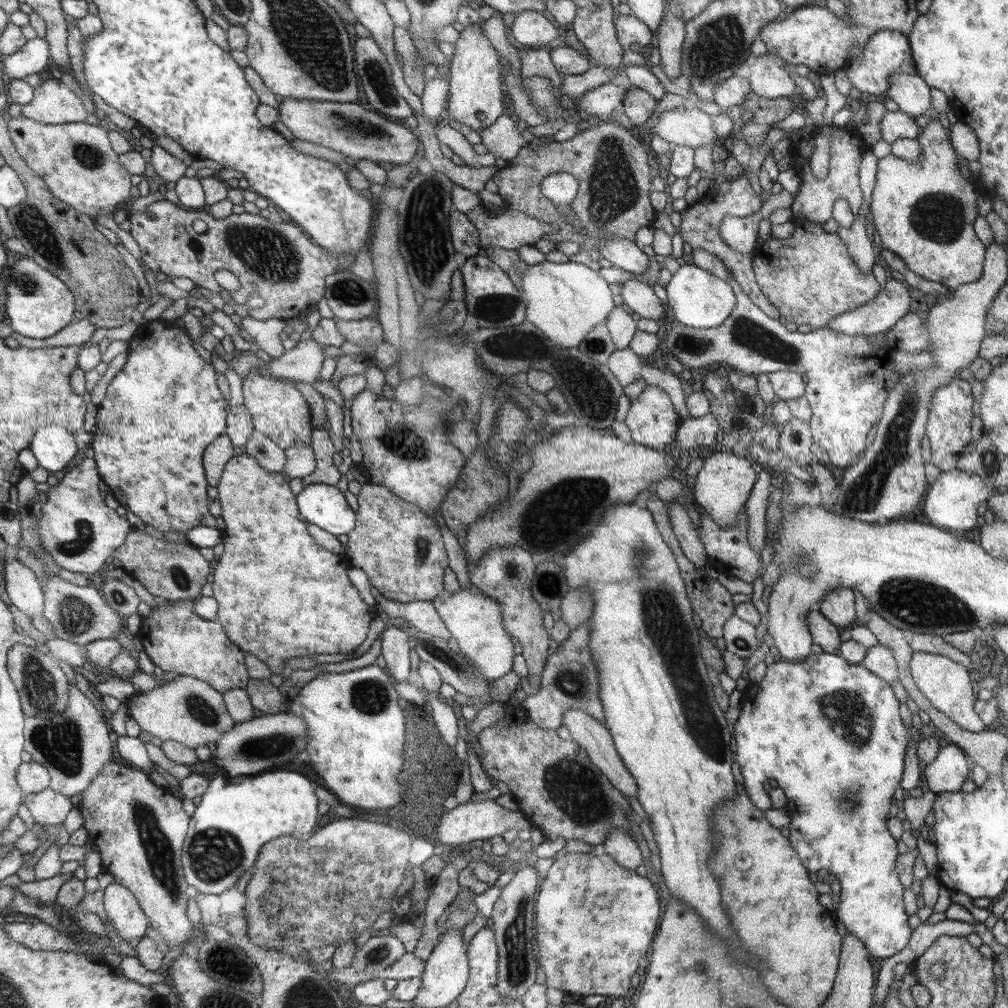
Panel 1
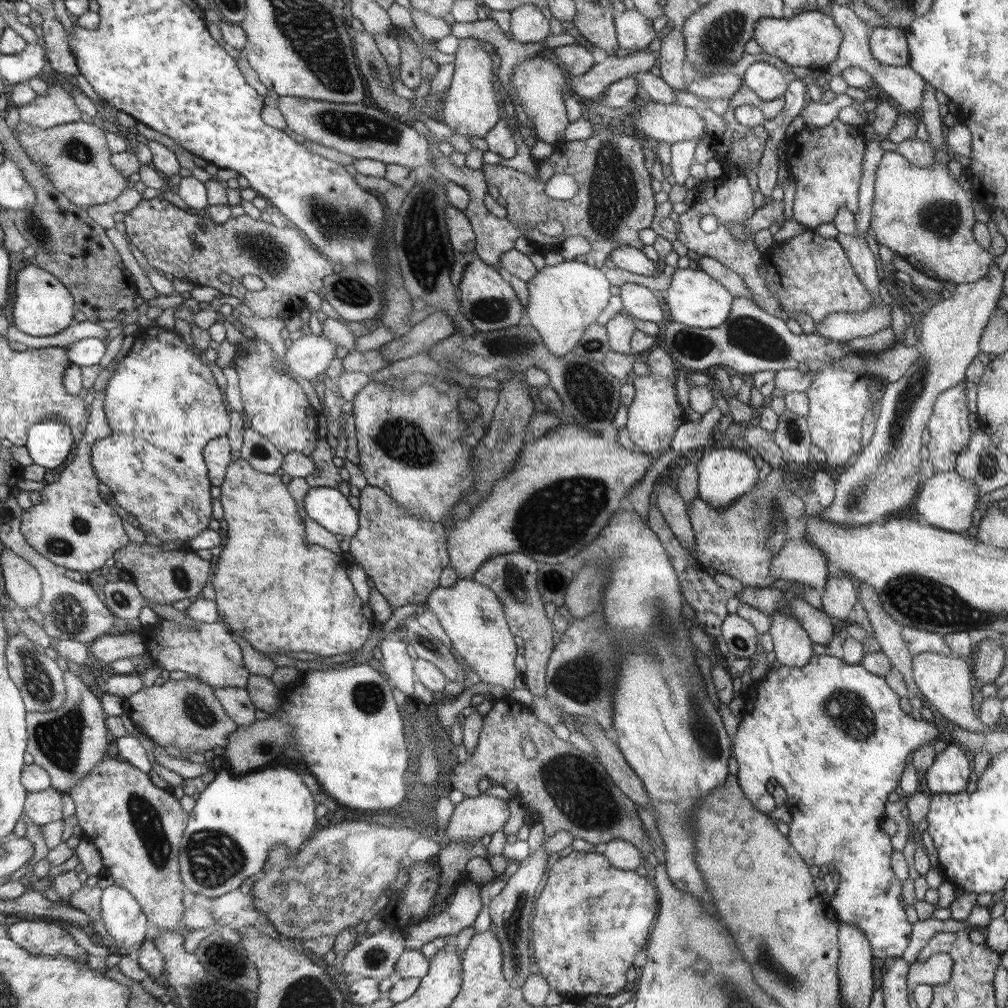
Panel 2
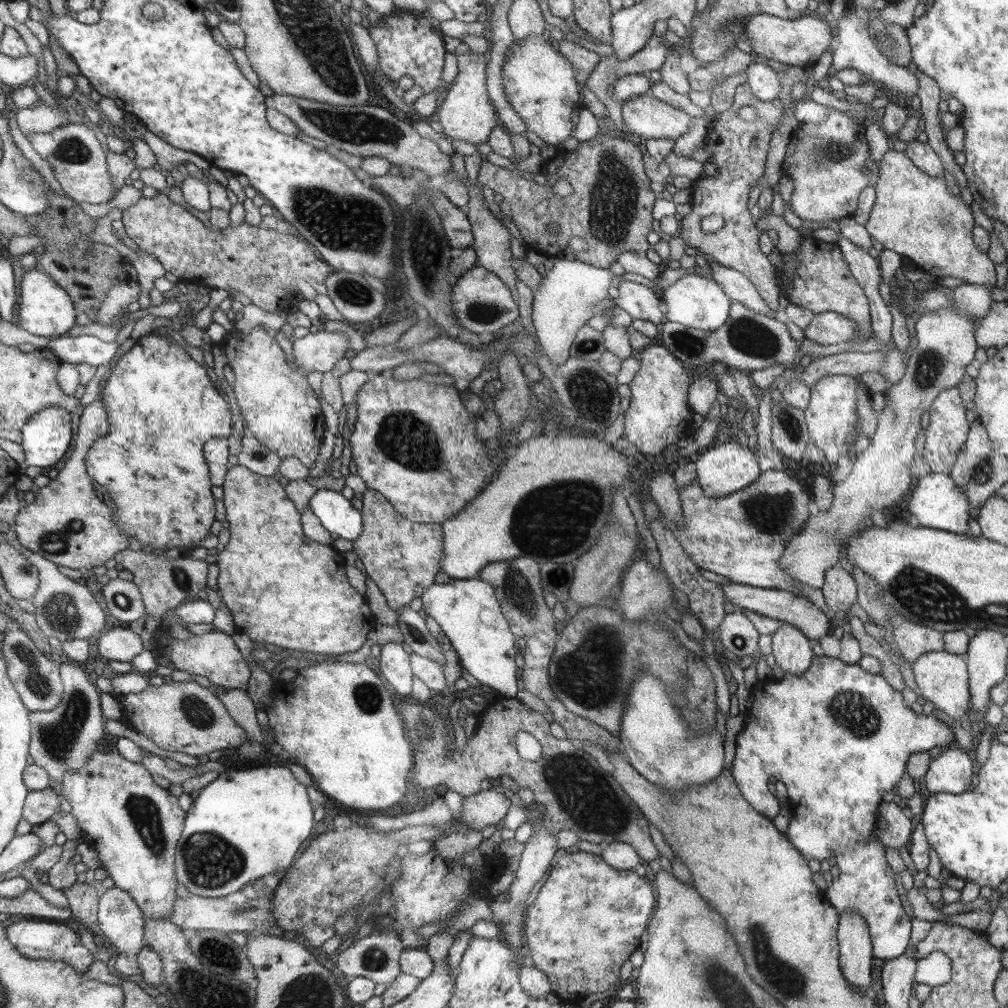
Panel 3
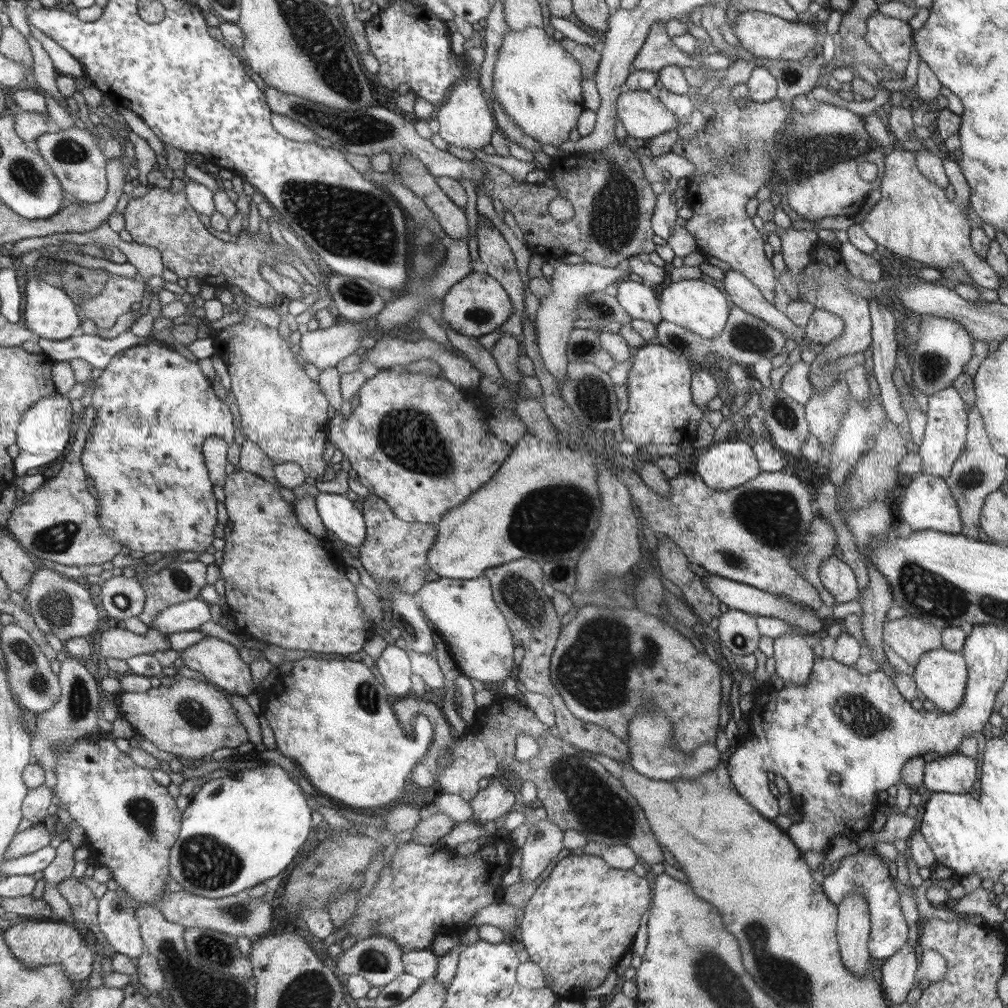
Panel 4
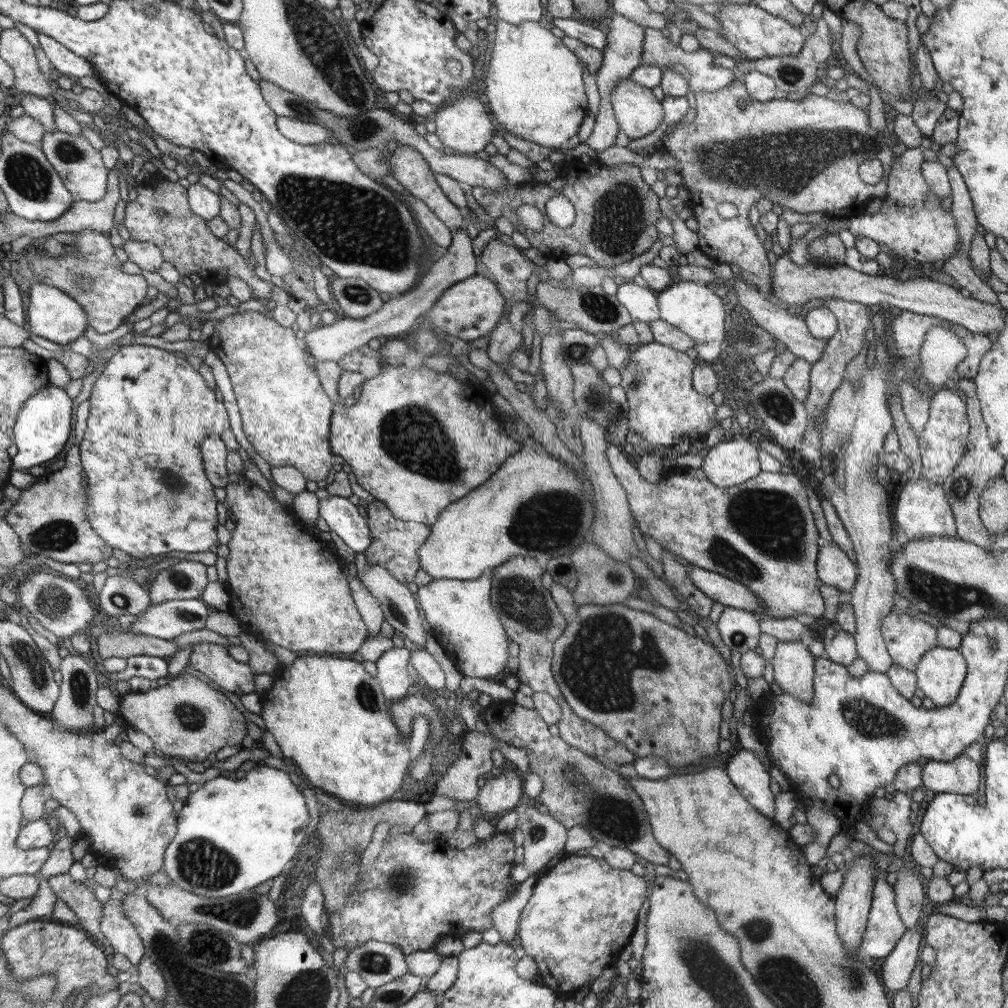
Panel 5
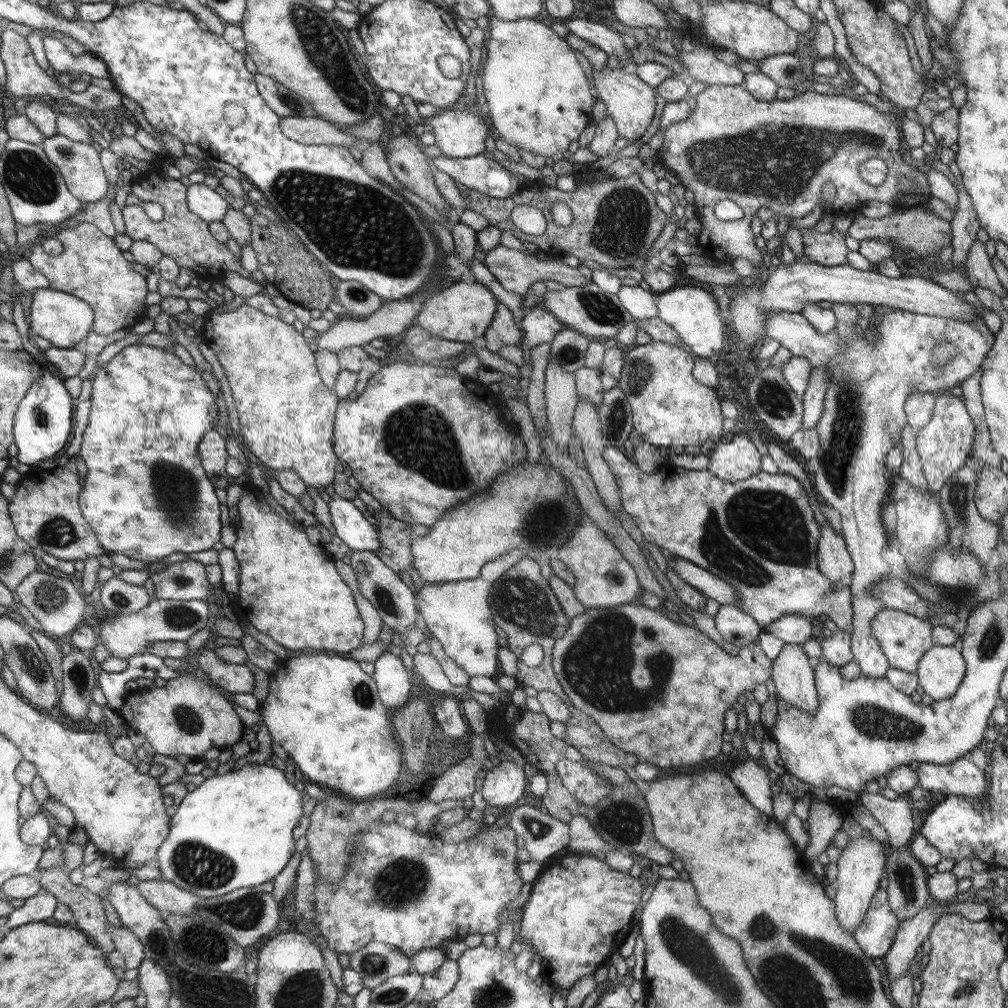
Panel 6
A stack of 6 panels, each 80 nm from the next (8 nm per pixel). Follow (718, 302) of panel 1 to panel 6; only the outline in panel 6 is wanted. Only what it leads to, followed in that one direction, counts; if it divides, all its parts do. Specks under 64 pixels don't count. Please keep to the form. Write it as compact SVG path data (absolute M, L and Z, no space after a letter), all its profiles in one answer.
M680 285L667 292L656 294L656 307L657 317L677 332L696 357L713 360L713 356L723 348L726 334L723 334L723 322L715 298L709 292L693 288L693 285Z

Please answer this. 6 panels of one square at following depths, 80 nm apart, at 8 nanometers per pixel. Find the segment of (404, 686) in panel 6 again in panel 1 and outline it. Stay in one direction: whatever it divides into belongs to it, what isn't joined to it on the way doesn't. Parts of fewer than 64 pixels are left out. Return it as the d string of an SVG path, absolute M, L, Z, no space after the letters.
M388 626L381 634L381 658L397 682L413 680L409 671L409 638L408 630L395 626Z

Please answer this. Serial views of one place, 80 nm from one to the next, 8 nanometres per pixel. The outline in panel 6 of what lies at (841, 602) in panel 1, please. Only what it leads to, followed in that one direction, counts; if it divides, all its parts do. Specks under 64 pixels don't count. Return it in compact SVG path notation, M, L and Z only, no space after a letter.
M825 524L821 529L820 545L817 546L817 563L821 575L825 576L829 583L851 576L853 563L849 556L841 532L837 534Z

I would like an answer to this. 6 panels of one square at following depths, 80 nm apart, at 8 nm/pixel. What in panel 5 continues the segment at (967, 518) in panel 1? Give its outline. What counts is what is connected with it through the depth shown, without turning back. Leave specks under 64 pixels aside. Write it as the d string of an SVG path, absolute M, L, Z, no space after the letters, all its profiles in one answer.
M921 476L918 479L908 479L898 493L893 518L899 528L903 528L908 540L917 541L923 537L955 537L956 519L949 506L944 487Z

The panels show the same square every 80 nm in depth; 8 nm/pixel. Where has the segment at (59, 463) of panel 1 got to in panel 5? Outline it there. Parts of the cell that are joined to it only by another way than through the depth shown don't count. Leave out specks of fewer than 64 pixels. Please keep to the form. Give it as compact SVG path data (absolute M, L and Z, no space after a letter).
M50 384L36 392L21 409L14 430L18 453L12 458L13 470L37 471L43 462L57 458L69 444L76 405L65 388Z

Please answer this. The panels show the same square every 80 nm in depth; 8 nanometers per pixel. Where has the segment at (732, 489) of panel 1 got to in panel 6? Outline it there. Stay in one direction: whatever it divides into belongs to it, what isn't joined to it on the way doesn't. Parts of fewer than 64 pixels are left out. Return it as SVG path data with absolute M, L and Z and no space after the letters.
M743 431L717 442L708 457L706 469L712 471L721 482L734 483L759 473L759 452L743 436Z

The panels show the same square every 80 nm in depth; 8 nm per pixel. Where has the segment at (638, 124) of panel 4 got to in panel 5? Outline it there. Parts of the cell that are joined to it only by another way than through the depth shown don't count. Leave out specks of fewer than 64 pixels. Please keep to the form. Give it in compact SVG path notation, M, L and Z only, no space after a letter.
M623 79L609 93L615 122L629 139L651 135L663 121L663 108L651 89Z

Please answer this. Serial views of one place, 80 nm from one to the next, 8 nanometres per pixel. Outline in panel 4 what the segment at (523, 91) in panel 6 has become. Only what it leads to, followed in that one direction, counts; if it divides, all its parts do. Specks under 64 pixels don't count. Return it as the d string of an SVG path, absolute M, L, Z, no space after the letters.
M528 26L521 32L508 30L505 33L502 45L500 46L499 58L495 61L493 77L493 98L501 110L523 130L537 144L549 144L553 147L564 148L568 142L569 132L575 126L575 118L581 114L583 98L581 98L580 63L576 61L565 49L547 38L547 34L541 28Z

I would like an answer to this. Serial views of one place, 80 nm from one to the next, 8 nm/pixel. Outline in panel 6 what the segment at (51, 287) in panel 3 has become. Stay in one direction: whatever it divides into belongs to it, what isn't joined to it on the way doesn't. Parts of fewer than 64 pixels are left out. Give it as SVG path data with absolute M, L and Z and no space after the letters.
M51 287L33 292L30 312L30 327L33 335L39 335L55 347L73 349L82 346L83 340L92 331L95 313L92 306L72 294Z

